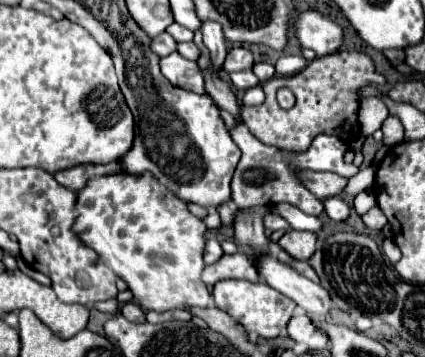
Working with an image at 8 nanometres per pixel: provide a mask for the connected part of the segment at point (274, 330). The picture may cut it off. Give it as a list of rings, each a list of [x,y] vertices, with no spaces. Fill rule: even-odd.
[[[220,281],[214,285],[212,291],[214,305],[218,309],[224,309],[236,323],[240,323],[250,335],[258,335],[264,339],[274,339],[280,335],[280,331],[286,329],[286,323],[290,321],[296,303],[272,289],[266,283],[250,283],[250,281]]]

